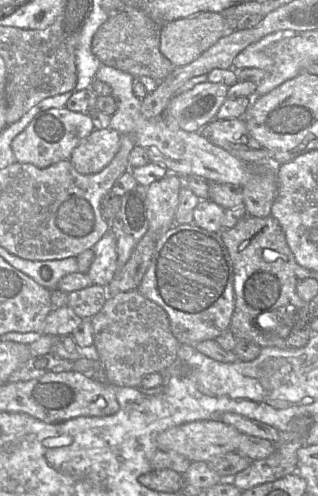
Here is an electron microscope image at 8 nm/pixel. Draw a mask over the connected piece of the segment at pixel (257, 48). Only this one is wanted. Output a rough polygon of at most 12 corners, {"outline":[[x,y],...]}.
{"outline":[[280,30],[264,36],[234,58],[232,68],[269,73],[273,60],[266,47],[296,33]]}

